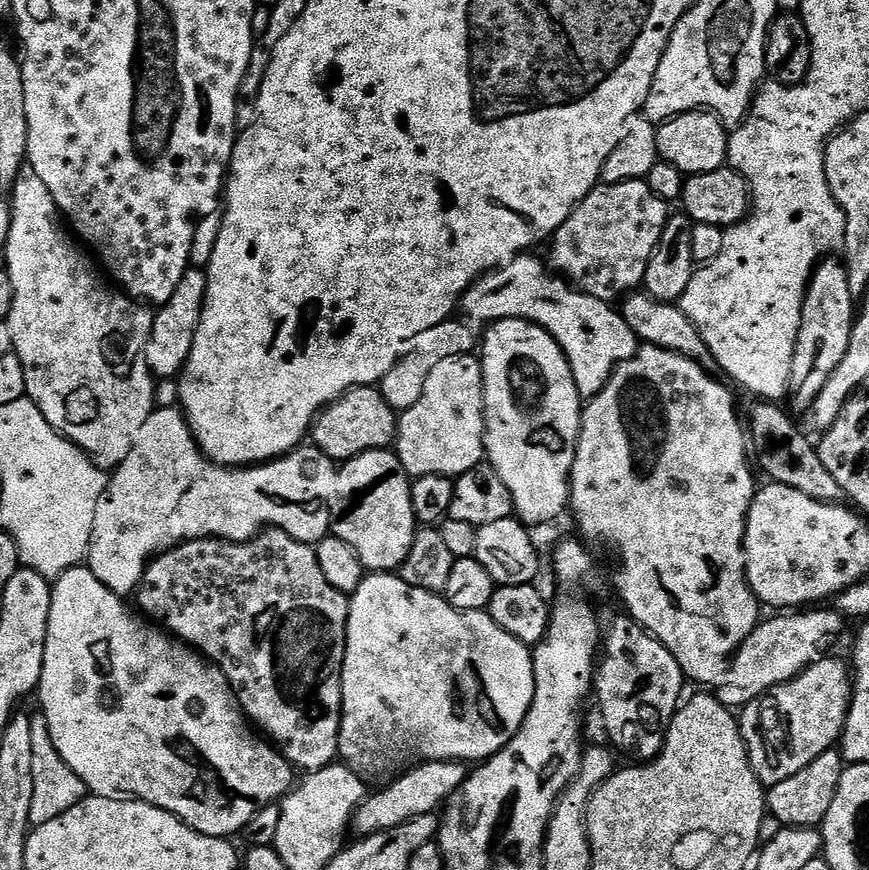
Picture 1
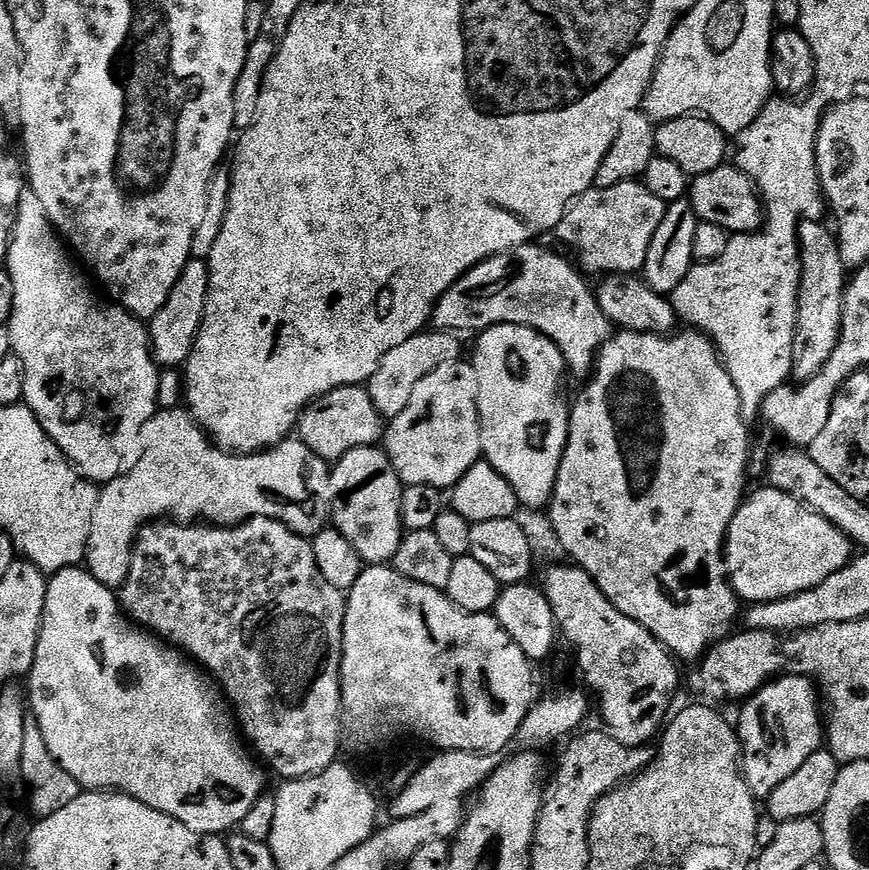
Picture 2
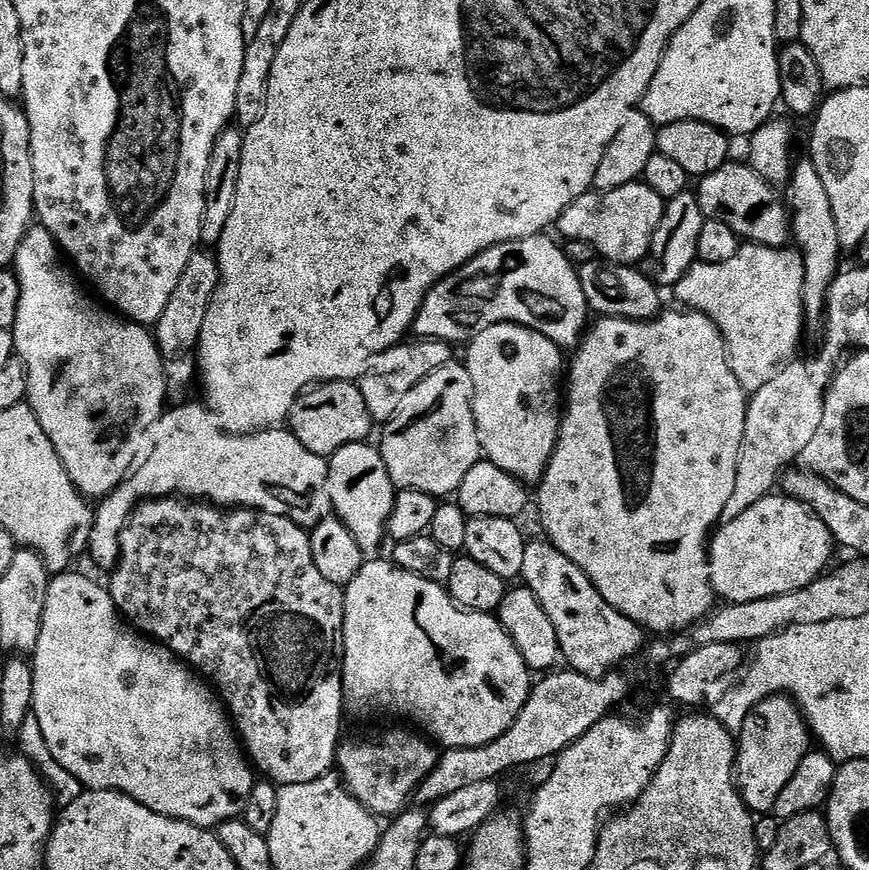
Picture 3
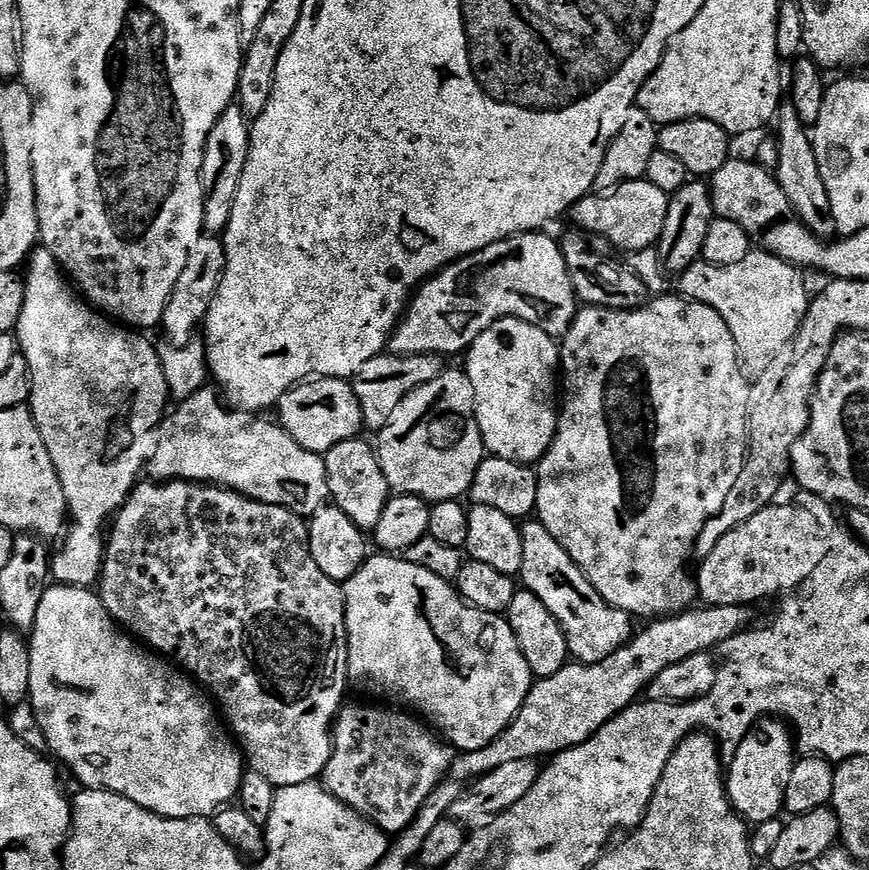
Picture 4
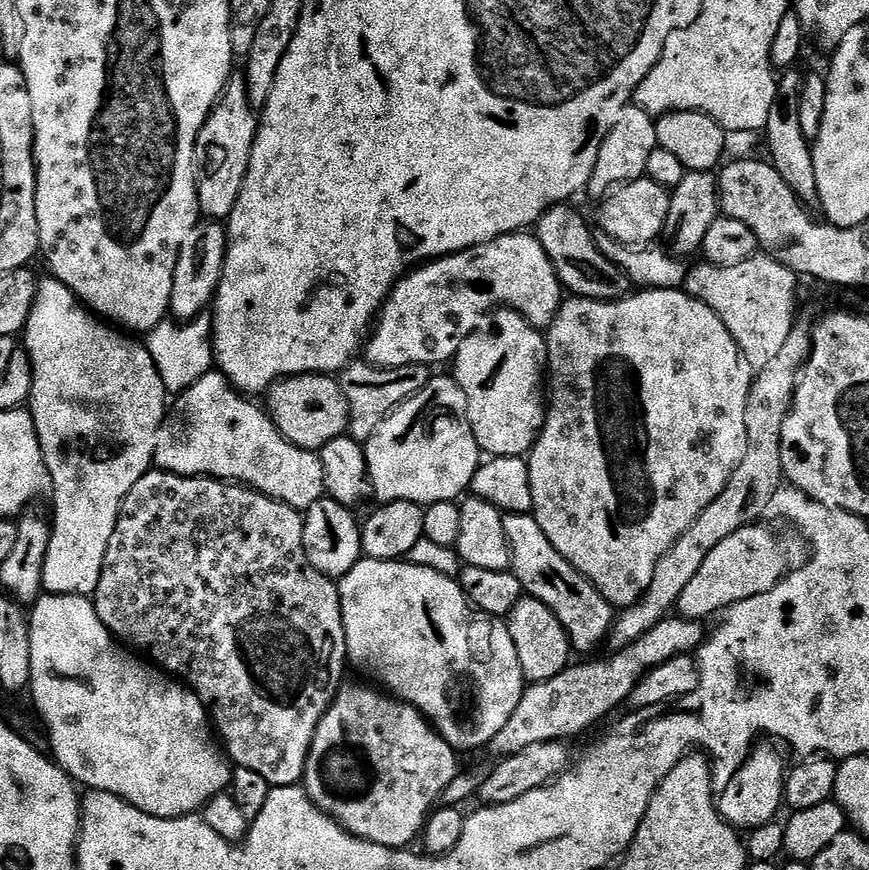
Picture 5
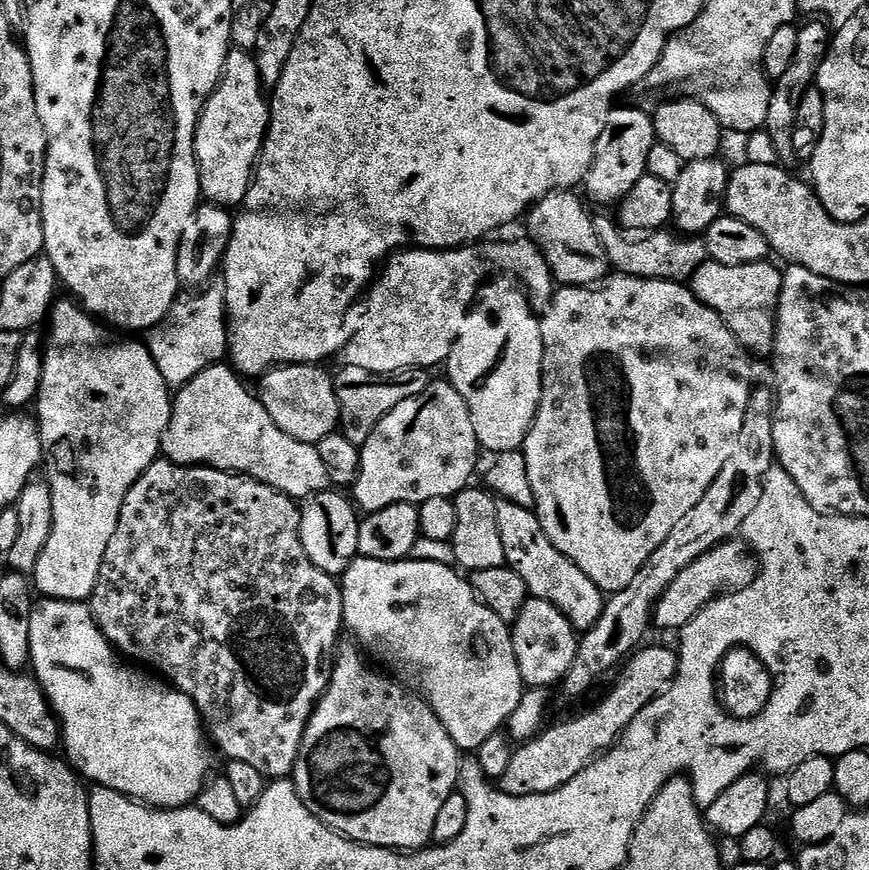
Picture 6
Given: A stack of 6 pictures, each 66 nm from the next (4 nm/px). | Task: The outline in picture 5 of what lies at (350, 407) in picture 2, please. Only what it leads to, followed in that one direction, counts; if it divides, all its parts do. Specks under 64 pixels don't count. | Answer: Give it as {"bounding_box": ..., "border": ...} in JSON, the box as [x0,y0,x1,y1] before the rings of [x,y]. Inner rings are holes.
{"bounding_box":[266,374,348,450],"border":[[[309,374],[307,376],[287,376],[285,380],[279,380],[277,384],[272,385],[266,393],[266,399],[268,399],[268,404],[266,403],[266,411],[269,416],[272,417],[272,421],[276,423],[277,430],[287,438],[291,444],[298,446],[299,448],[306,448],[309,450],[319,450],[326,446],[326,442],[334,442],[334,438],[345,435],[348,430],[348,403],[346,398],[342,394],[340,389],[339,379],[333,378],[328,374]]]}

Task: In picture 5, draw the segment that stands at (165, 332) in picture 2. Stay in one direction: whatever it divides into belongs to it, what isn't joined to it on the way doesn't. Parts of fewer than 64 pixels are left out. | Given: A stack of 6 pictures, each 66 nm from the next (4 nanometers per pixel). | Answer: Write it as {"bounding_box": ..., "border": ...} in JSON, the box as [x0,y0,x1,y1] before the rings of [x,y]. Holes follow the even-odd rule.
{"bounding_box":[168,222,228,321],"border":[[[200,222],[194,230],[190,230],[178,254],[178,266],[174,270],[174,290],[170,294],[168,307],[169,313],[177,321],[193,320],[196,316],[205,315],[216,299],[216,291],[220,289],[227,253],[228,230],[223,223]]]}

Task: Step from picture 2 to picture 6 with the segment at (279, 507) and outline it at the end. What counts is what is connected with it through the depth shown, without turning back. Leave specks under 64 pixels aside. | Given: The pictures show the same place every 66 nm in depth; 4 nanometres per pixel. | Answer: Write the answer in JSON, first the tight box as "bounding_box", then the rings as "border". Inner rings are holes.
{"bounding_box":[160,362,330,498],"border":[[[221,362],[202,370],[198,378],[175,393],[168,429],[160,451],[174,464],[217,468],[249,476],[284,496],[307,498],[323,492],[330,481],[315,444],[303,444],[278,430],[266,414],[259,395],[244,389],[245,381],[235,368]]]}

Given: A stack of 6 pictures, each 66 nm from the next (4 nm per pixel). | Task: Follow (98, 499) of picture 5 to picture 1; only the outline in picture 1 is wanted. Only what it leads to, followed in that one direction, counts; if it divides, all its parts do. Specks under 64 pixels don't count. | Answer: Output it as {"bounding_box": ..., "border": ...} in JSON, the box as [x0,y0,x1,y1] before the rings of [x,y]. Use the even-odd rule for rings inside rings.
{"bounding_box":[6,166,157,470],"border":[[[25,166],[21,168],[20,177],[16,179],[15,184],[11,185],[10,207],[12,209],[12,221],[8,231],[6,248],[6,251],[8,251],[8,265],[6,265],[6,271],[10,282],[14,286],[14,302],[7,322],[14,337],[13,353],[19,358],[26,370],[27,399],[36,403],[38,410],[42,410],[46,422],[50,422],[50,426],[54,426],[54,430],[58,430],[67,440],[74,442],[82,451],[87,452],[101,468],[115,470],[130,454],[130,450],[134,450],[134,442],[138,438],[138,434],[146,426],[146,418],[150,418],[154,405],[157,403],[157,401],[155,402],[156,388],[152,385],[154,377],[144,357],[144,351],[152,333],[153,309],[147,303],[117,290],[107,279],[104,279],[105,281],[99,280],[95,276],[96,268],[92,265],[93,257],[74,239],[73,233],[66,227],[65,221],[60,215],[59,208],[56,207],[50,190],[46,188],[46,182],[34,172],[32,167]],[[44,227],[48,227],[48,244],[44,244]]]}

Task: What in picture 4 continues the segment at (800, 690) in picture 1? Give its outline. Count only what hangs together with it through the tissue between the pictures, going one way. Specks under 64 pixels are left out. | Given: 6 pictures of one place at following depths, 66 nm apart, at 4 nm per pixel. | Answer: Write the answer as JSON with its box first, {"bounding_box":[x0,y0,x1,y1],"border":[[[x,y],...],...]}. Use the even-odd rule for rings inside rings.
{"bounding_box":[726,718,798,826],"border":[[[765,718],[759,720],[742,738],[742,742],[736,747],[736,751],[731,753],[729,763],[726,768],[726,787],[728,789],[728,801],[732,803],[732,808],[749,825],[755,826],[762,822],[770,822],[777,819],[784,812],[784,795],[786,794],[786,782],[790,782],[792,765],[798,759],[798,748],[794,743],[793,733],[789,725],[780,718]]]}

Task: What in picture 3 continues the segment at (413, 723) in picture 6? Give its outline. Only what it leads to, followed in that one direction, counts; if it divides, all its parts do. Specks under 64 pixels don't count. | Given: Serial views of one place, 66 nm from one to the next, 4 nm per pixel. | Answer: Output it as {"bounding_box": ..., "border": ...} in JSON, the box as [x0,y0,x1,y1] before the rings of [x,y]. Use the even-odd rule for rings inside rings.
{"bounding_box":[336,728,438,818],"border":[[[396,728],[393,732],[380,732],[369,740],[345,739],[336,753],[336,764],[349,796],[366,806],[377,818],[399,816],[409,807],[420,781],[431,774],[438,759],[437,749],[420,736]]]}

